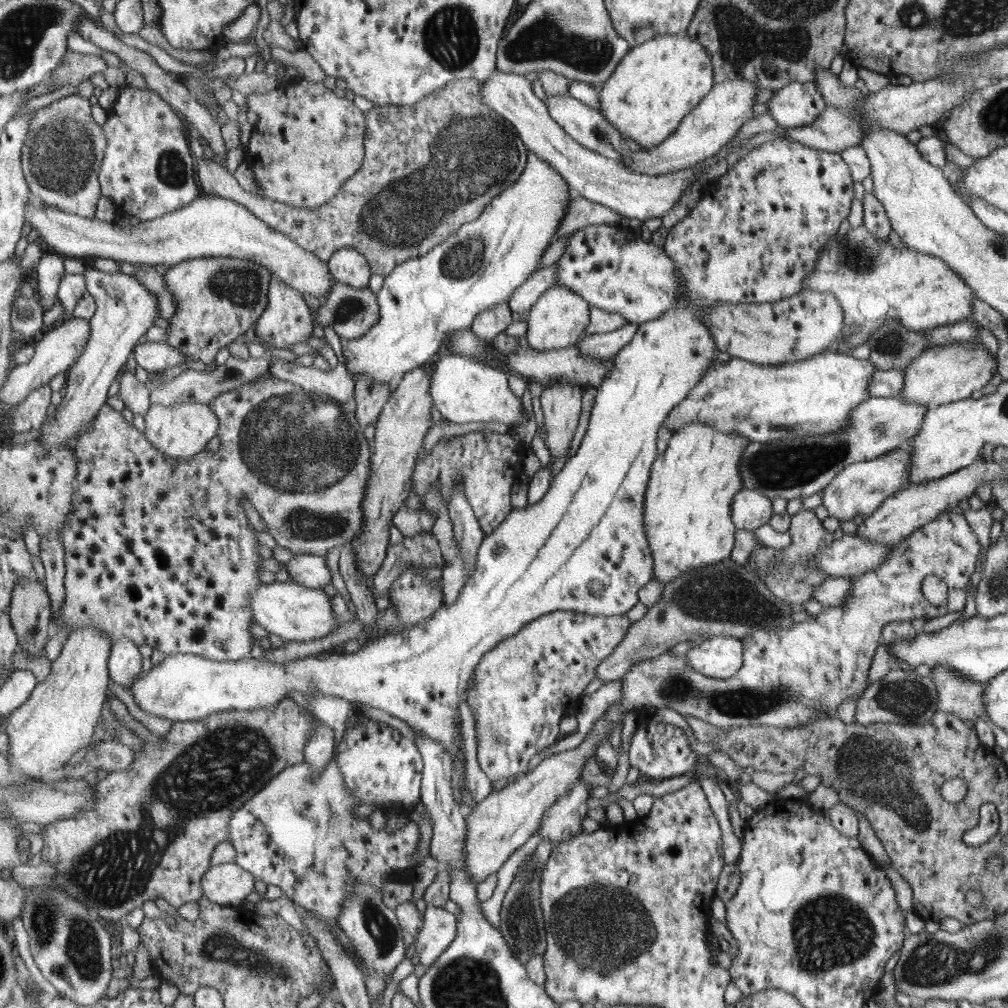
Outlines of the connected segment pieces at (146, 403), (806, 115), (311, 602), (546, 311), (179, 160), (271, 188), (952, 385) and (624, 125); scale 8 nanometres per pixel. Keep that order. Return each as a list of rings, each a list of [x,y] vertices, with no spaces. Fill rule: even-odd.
[[[126,368],[119,379],[119,395],[125,403],[125,408],[130,409],[133,414],[144,417],[152,406],[149,400],[151,388],[140,382],[133,372],[130,368]]]
[[[814,81],[789,83],[775,90],[767,103],[778,128],[810,125],[826,109],[822,91]]]
[[[274,581],[270,584],[262,584],[253,594],[253,602],[250,610],[253,611],[255,621],[257,621],[264,630],[267,630],[270,636],[278,635],[284,641],[309,641],[315,638],[322,638],[330,634],[339,626],[339,623],[332,610],[331,597],[323,589],[311,589],[296,583]]]
[[[554,286],[546,290],[528,311],[526,340],[533,349],[543,351],[565,349],[580,342],[580,337],[588,329],[592,308],[580,295],[563,287]]]
[[[126,86],[117,92],[117,98],[107,110],[105,126],[109,148],[106,149],[105,161],[101,166],[102,195],[114,200],[116,206],[122,207],[130,219],[152,221],[175,210],[184,208],[196,201],[200,190],[194,180],[194,162],[188,150],[188,140],[182,128],[182,120],[168,106],[169,102],[149,87],[136,88]]]
[[[302,78],[286,88],[252,92],[246,96],[245,104],[258,115],[258,120],[253,124],[244,158],[251,165],[264,197],[304,210],[315,210],[333,200],[346,180],[364,164],[366,132],[369,130],[365,113],[353,100],[337,97],[324,83]]]
[[[962,342],[929,347],[903,368],[904,385],[898,399],[924,407],[956,403],[979,395],[982,389],[998,375],[998,358],[983,347],[982,342]]]
[[[664,34],[656,36],[642,45],[633,46],[621,59],[616,72],[598,89],[600,94],[600,111],[610,124],[620,131],[622,138],[634,140],[642,149],[652,149],[666,140],[681,124],[682,120],[698,104],[715,84],[715,71],[712,59],[706,48],[686,34]]]

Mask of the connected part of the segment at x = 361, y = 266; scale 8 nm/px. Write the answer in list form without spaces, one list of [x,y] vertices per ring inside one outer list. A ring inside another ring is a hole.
[[[352,246],[338,249],[328,260],[329,272],[336,283],[367,290],[371,268],[368,259]]]

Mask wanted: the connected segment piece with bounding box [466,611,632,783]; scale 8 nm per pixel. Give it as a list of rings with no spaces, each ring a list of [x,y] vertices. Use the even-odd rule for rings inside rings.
[[[557,611],[529,622],[520,632],[505,638],[482,657],[473,674],[474,684],[469,688],[466,703],[474,715],[477,760],[481,770],[492,782],[506,778],[512,783],[514,775],[526,771],[528,760],[534,752],[556,743],[556,738],[560,736],[560,718],[564,716],[564,712],[570,712],[574,708],[574,702],[578,702],[588,682],[592,682],[594,672],[598,674],[602,661],[625,640],[631,624],[625,614],[604,616],[578,611]]]

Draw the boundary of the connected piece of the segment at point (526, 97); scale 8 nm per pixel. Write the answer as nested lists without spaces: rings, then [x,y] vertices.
[[[496,70],[488,81],[481,82],[482,99],[486,106],[497,111],[502,118],[509,119],[518,129],[518,134],[525,140],[526,148],[538,158],[545,159],[569,183],[570,190],[577,196],[598,202],[618,213],[637,218],[643,222],[649,218],[660,218],[674,208],[682,194],[693,190],[696,178],[702,171],[688,167],[660,176],[636,174],[622,163],[606,158],[606,155],[583,147],[573,139],[565,129],[549,114],[545,102],[532,91],[530,79],[516,73]]]

